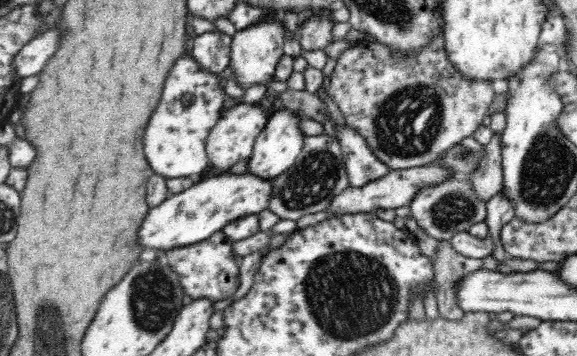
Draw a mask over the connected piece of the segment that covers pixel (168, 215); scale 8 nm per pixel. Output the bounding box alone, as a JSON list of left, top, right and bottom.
[139,171,271,251]

